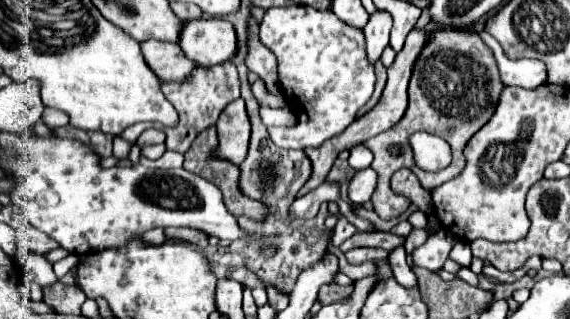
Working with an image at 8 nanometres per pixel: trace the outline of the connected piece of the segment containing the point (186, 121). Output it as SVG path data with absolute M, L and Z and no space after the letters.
M223 62L223 64L217 64L217 66L211 66L211 68L203 68L203 66L197 66L193 70L193 74L181 82L181 84L173 84L173 82L161 82L161 90L163 94L167 96L167 100L171 100L171 104L175 106L175 110L179 112L179 124L175 128L165 128L165 126L155 126L155 124L135 124L131 128L127 128L127 132L123 132L123 140L127 142L135 142L139 138L139 134L147 128L163 128L167 140L165 140L165 146L167 150L175 150L175 152L181 152L185 154L191 146L191 142L195 140L195 136L209 128L211 124L217 122L219 114L223 112L223 108L237 100L239 98L239 76L237 76L237 68L233 62Z

